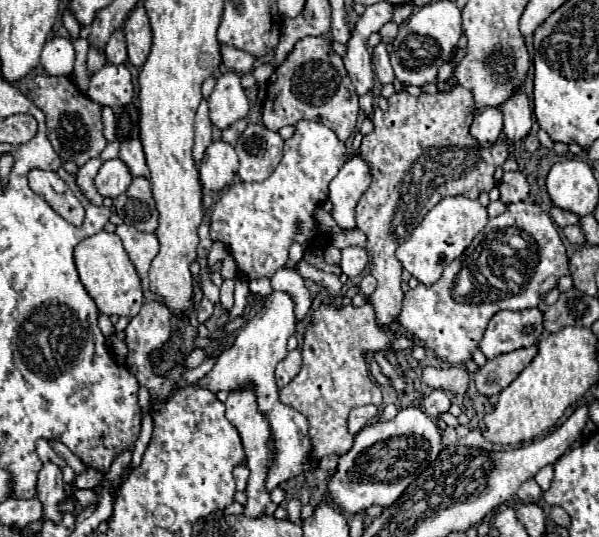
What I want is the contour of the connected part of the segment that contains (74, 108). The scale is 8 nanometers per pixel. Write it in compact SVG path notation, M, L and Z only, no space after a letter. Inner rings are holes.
M34 76L28 84L26 96L44 112L48 124L48 140L62 160L70 160L78 166L84 166L90 158L100 156L100 152L106 148L108 142L102 134L100 118L102 106L82 94L68 76Z

